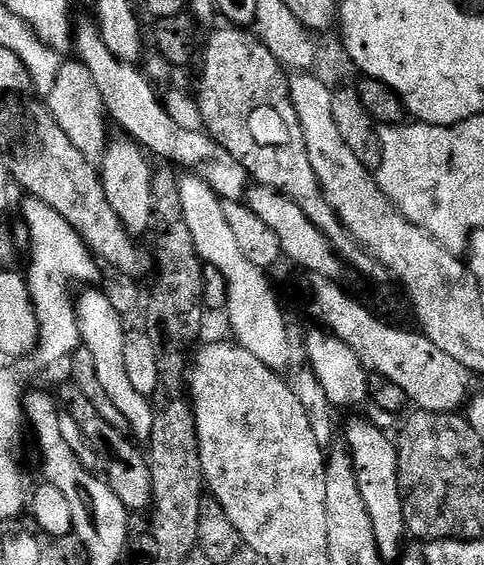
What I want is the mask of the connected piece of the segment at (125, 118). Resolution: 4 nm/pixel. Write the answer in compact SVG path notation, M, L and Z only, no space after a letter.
M92 19L76 25L71 36L71 44L75 49L76 59L91 72L95 78L95 87L99 90L99 98L103 98L108 119L122 128L126 137L132 138L141 145L146 153L154 152L167 160L174 160L186 173L198 176L207 184L222 201L237 202L244 197L251 184L251 177L223 146L219 146L204 131L192 132L188 128L176 125L166 111L164 103L157 98L150 77L134 64L127 64L115 58L111 50L107 50L107 42L103 42L101 31Z

